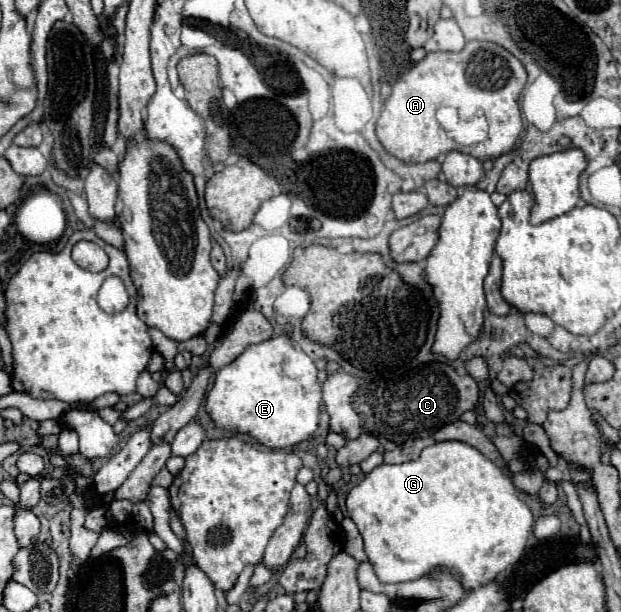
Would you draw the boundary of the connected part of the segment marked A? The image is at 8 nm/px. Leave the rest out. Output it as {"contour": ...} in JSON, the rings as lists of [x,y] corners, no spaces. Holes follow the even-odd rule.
{"contour":[[[468,41],[460,53],[428,53],[420,63],[416,63],[394,83],[392,93],[386,99],[384,111],[378,119],[376,135],[390,155],[406,163],[426,163],[430,159],[436,159],[440,153],[448,153],[452,149],[470,153],[480,161],[488,157],[500,157],[514,149],[516,139],[522,133],[518,97],[524,89],[524,83],[526,69],[520,63],[520,59],[516,59],[508,49],[490,41]],[[444,109],[456,111],[456,127],[462,127],[462,131],[472,129],[472,137],[464,137],[452,131],[452,127],[442,119]]]}

